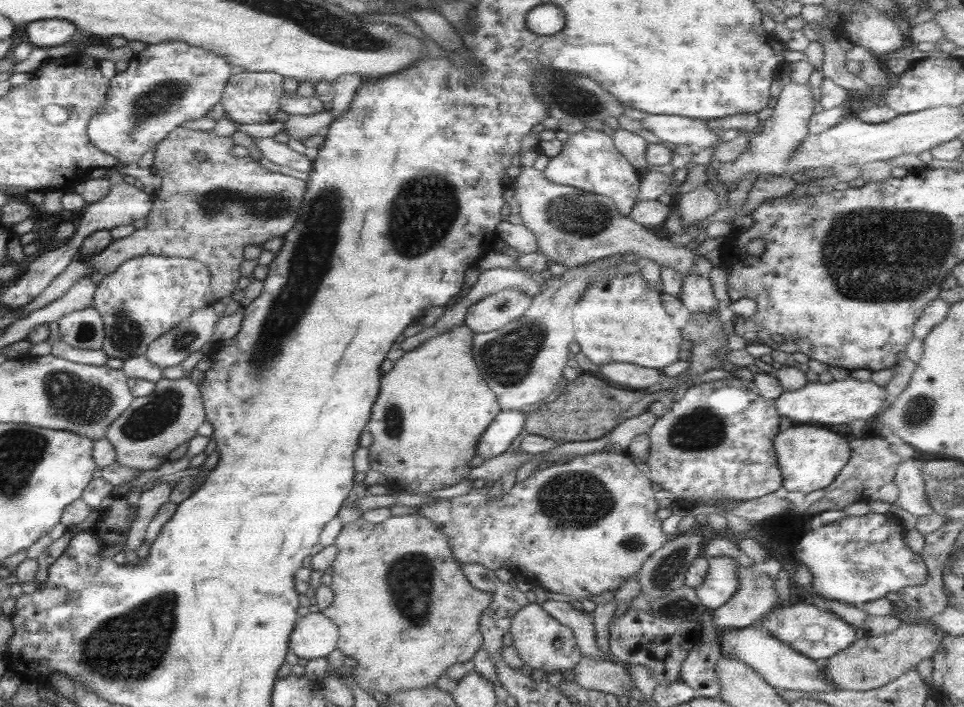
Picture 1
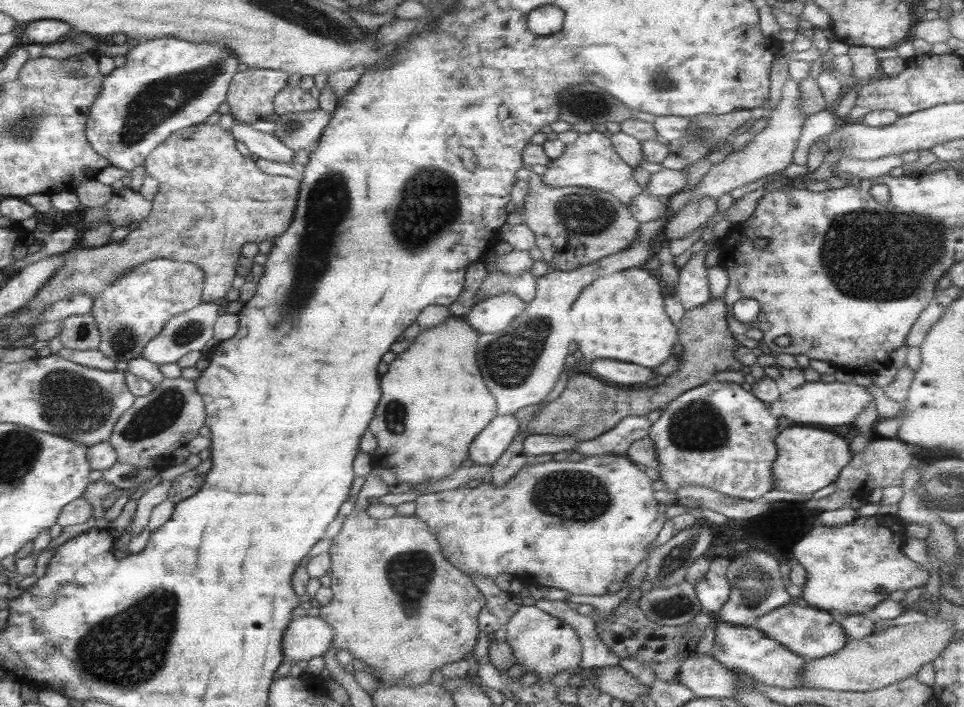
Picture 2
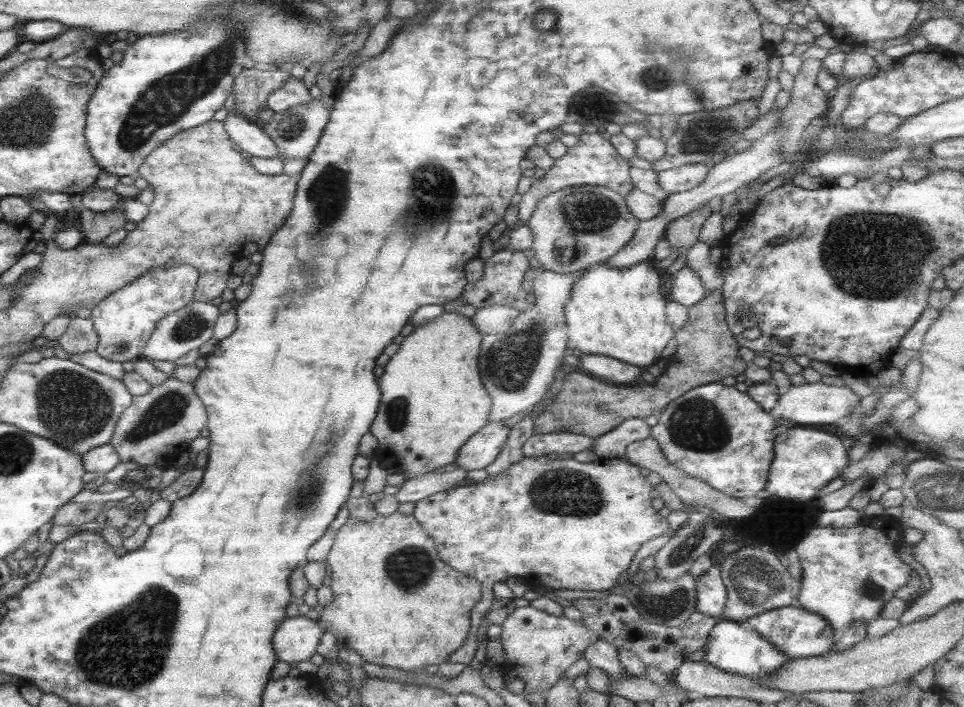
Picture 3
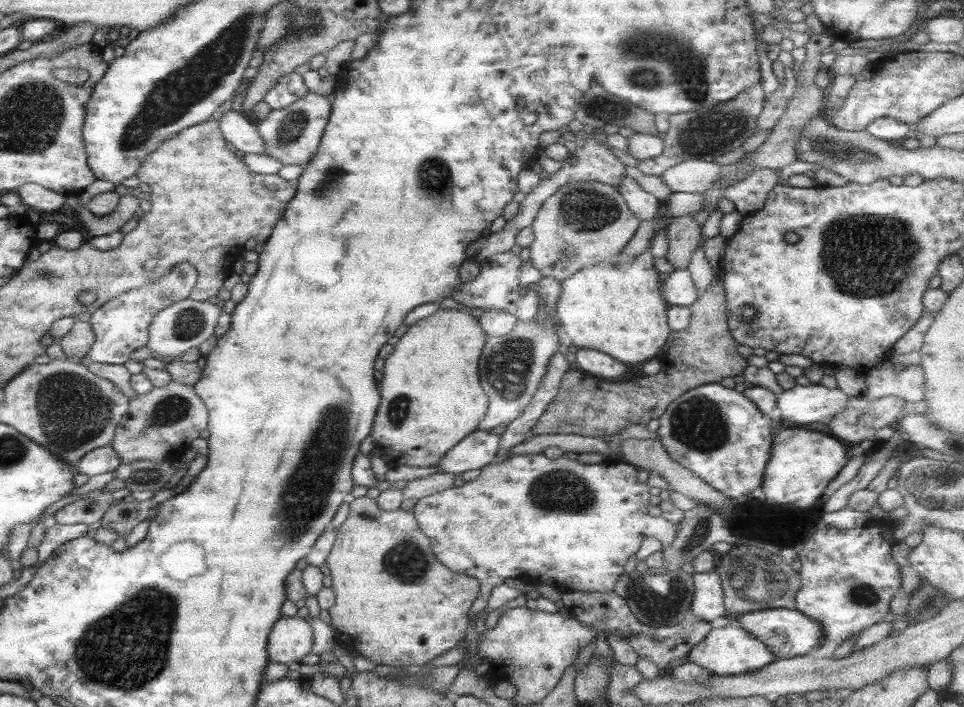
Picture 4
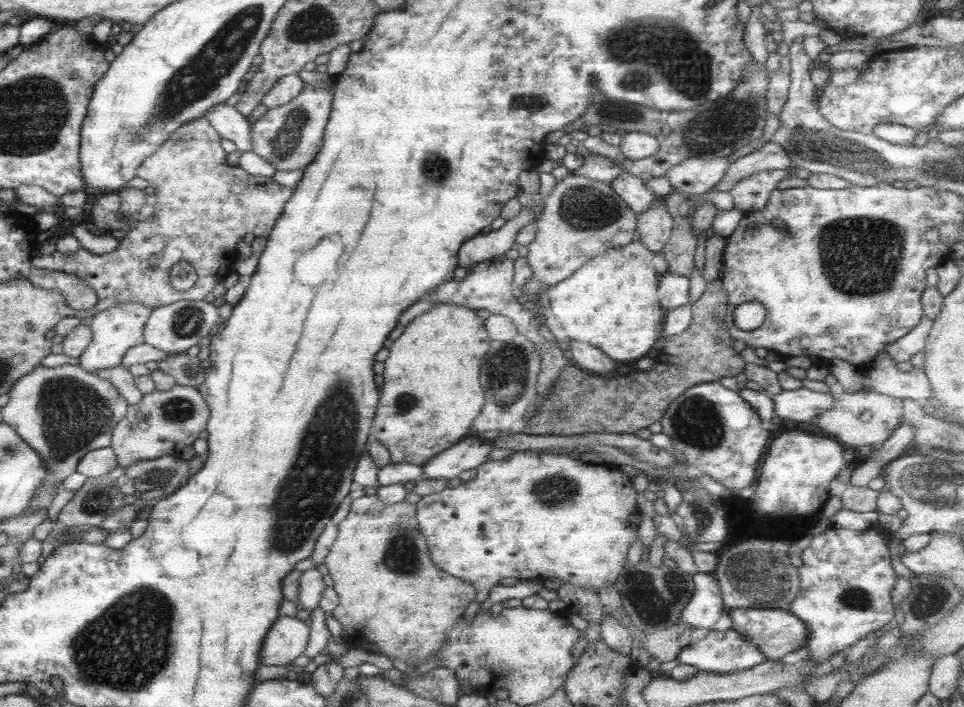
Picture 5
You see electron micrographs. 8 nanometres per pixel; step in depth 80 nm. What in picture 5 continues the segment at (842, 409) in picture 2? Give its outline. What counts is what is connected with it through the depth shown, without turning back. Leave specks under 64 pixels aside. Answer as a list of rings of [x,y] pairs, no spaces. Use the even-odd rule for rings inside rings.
[[[805,387],[782,390],[771,398],[777,418],[809,424],[818,414],[829,410],[834,403],[830,393],[815,392]]]

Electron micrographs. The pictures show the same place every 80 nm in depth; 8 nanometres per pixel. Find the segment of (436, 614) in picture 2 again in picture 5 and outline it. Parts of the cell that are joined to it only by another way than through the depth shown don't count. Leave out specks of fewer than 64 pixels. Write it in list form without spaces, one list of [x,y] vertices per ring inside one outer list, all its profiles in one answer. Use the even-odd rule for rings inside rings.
[[[363,495],[359,498],[354,498],[351,501],[345,518],[337,523],[336,537],[321,563],[333,581],[331,588],[336,592],[338,598],[337,606],[331,610],[330,615],[341,625],[348,646],[372,654],[385,656],[391,661],[399,660],[399,662],[404,662],[408,666],[419,665],[420,668],[420,666],[425,663],[427,657],[431,657],[431,655],[435,654],[439,649],[443,649],[443,645],[445,645],[445,634],[447,634],[447,631],[453,628],[454,624],[460,619],[465,607],[474,600],[475,589],[471,587],[468,582],[443,572],[443,570],[437,568],[437,566],[431,562],[426,540],[417,530],[414,510],[414,504],[406,503],[404,500],[397,504],[383,504],[383,501],[379,500],[375,495]]]

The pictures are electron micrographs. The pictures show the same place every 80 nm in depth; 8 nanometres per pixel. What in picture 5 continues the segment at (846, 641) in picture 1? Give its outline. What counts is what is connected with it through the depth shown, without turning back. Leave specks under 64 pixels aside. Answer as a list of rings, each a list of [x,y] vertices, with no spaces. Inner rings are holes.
[[[730,608],[725,613],[731,618],[731,630],[743,640],[755,646],[766,661],[776,661],[789,652],[801,649],[806,642],[806,632],[802,620],[781,609]]]

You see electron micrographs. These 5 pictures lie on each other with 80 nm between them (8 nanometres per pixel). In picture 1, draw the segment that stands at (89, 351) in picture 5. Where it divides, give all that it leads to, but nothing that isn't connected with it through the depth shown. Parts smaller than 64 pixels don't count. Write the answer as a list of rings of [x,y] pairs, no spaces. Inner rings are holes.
[[[141,255],[124,260],[113,272],[103,275],[96,285],[91,306],[103,321],[104,337],[101,350],[108,358],[125,359],[143,355],[147,345],[164,332],[175,328],[194,310],[213,306],[219,299],[211,296],[208,268],[198,260],[176,256]]]

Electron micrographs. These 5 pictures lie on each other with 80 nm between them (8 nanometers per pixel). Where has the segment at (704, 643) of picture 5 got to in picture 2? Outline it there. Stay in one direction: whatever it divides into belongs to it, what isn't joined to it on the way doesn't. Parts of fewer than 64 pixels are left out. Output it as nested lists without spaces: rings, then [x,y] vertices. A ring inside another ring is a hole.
[[[716,623],[713,630],[714,643],[711,658],[715,658],[727,670],[743,672],[757,684],[775,688],[799,688],[799,673],[803,669],[803,658],[783,648],[775,640],[763,636],[757,628],[739,627],[731,624]]]

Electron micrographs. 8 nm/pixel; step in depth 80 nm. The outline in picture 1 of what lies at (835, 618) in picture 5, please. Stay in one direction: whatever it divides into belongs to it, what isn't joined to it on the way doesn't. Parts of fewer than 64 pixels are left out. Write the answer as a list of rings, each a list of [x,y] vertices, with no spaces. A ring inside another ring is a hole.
[[[867,512],[862,516],[845,515],[831,524],[807,530],[793,546],[799,564],[811,573],[811,595],[861,607],[888,592],[917,586],[926,581],[926,565],[903,542],[903,528],[883,514]]]

